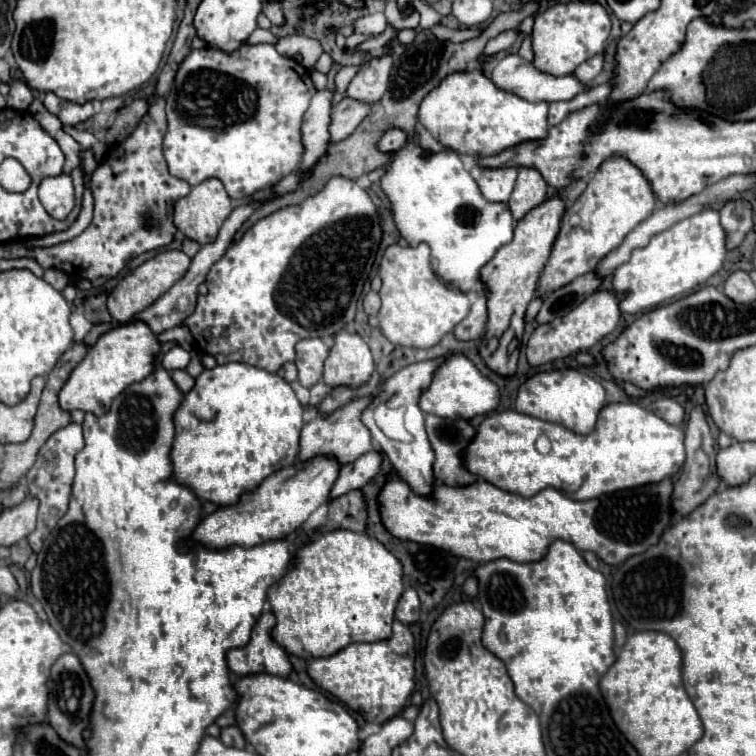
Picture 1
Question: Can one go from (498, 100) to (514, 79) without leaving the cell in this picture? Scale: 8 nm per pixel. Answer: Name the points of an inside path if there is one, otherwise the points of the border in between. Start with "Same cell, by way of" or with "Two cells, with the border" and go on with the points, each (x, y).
Two cells, with the border (490, 78), (497, 88), (505, 92), (512, 92), (523, 98), (523, 100), (528, 100), (529, 102), (545, 101), (549, 103)

